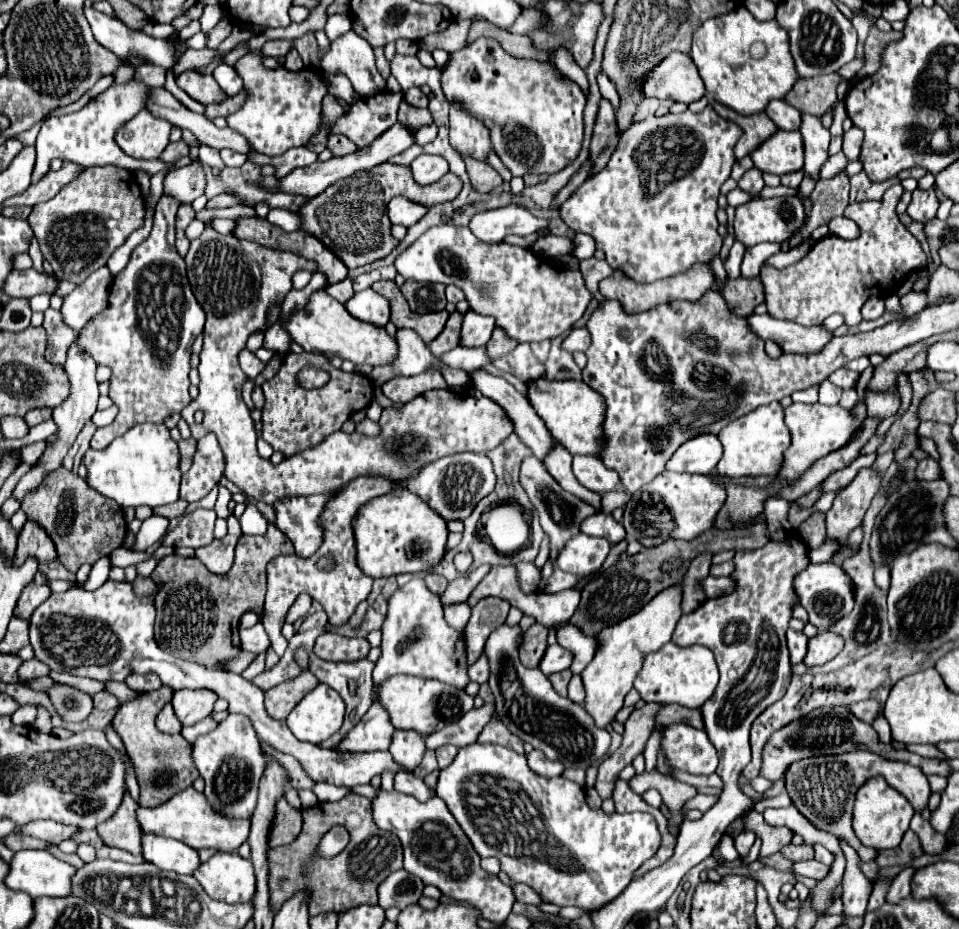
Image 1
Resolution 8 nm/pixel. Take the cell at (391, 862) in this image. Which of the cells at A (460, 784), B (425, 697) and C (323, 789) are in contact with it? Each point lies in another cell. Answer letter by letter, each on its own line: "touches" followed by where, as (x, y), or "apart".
A: apart
B: apart
C: touches (336, 801)

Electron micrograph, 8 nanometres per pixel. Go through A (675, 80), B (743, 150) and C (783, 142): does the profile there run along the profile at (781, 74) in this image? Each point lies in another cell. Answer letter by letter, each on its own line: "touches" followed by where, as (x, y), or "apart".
A: touches (698, 72)
B: touches (733, 109)
C: apart

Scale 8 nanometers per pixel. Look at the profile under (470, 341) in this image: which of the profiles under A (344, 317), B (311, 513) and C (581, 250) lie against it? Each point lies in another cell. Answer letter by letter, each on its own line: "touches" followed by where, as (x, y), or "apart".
A: apart
B: apart
C: apart

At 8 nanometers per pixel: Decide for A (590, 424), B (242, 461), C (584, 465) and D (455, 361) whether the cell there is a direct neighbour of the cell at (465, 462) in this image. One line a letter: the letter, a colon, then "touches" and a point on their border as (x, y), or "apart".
A: apart
B: touches (443, 458)
C: apart
D: apart

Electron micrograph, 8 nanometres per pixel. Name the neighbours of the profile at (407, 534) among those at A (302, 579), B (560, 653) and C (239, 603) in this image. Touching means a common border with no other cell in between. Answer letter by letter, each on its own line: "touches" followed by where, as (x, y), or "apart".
A: touches (354, 537)
B: apart
C: apart

